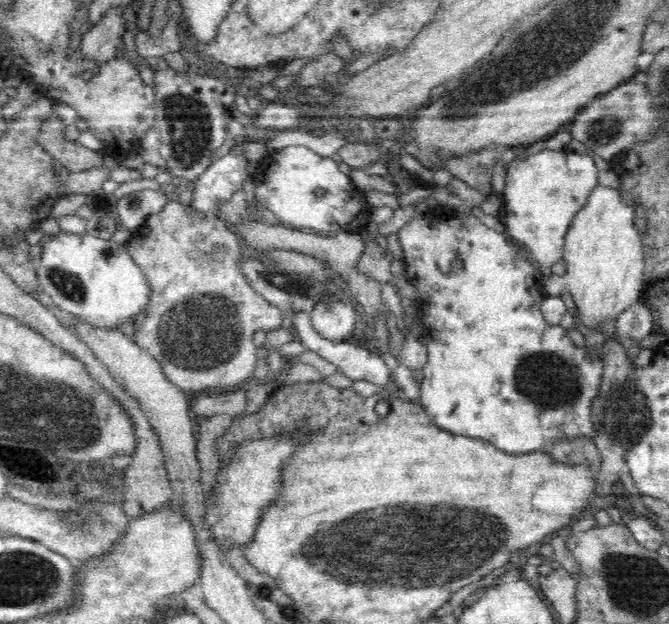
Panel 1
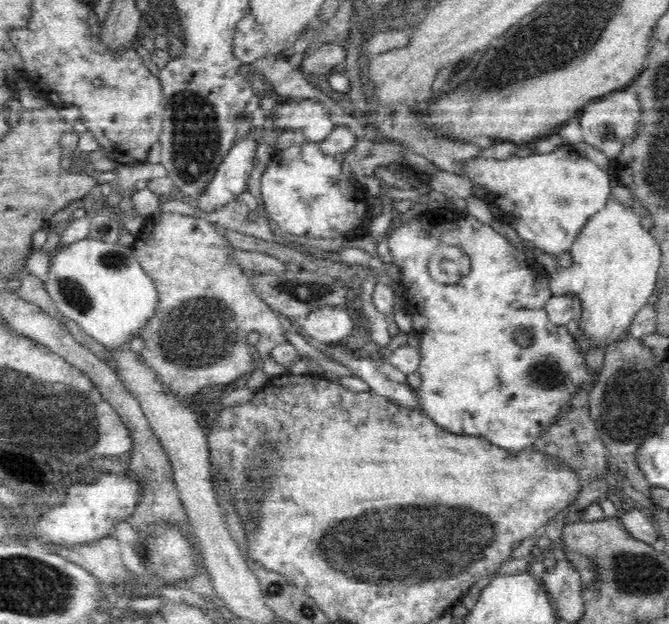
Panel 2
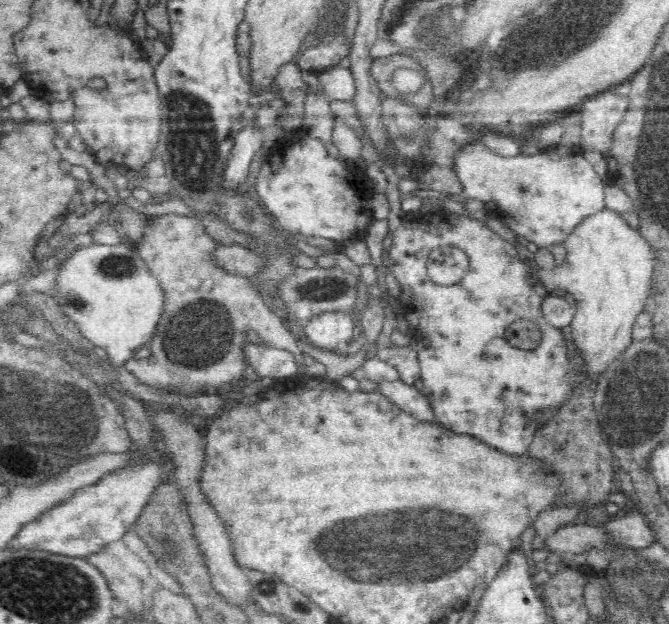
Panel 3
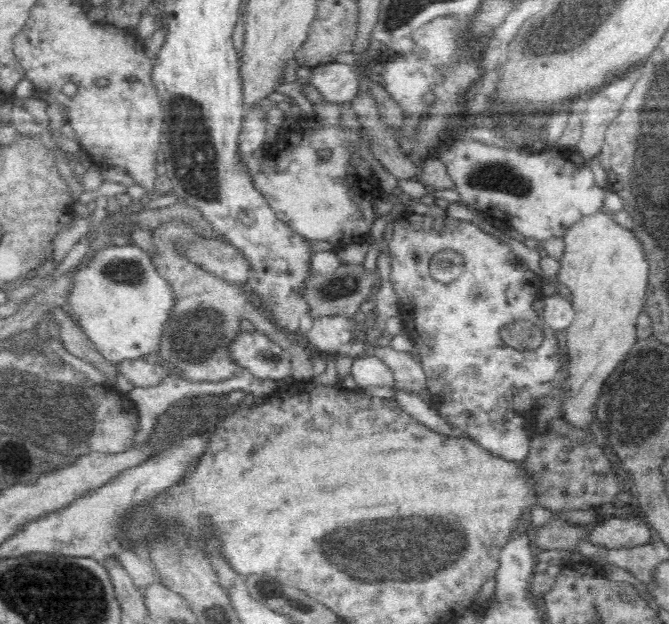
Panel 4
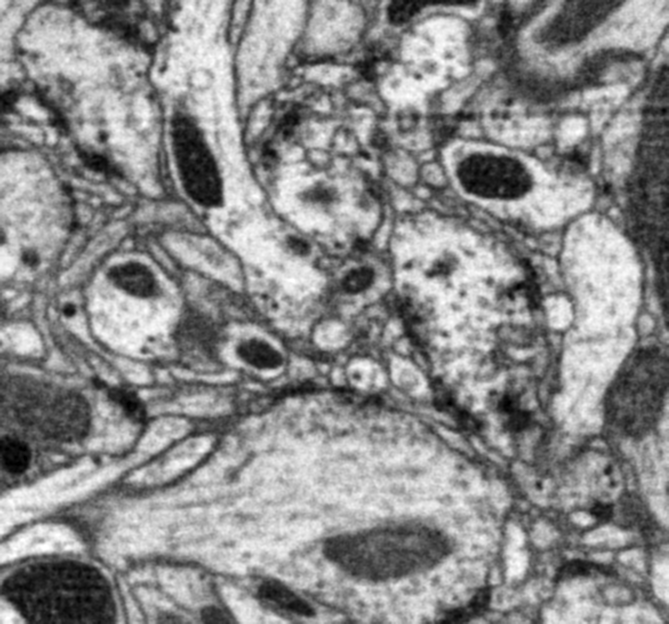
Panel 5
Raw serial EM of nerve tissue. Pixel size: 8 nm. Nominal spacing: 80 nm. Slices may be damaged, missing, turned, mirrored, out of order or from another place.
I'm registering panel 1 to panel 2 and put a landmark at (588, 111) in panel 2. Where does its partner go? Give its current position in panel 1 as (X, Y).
(586, 109)

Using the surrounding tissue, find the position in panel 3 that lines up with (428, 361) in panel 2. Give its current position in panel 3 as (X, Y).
(429, 359)

